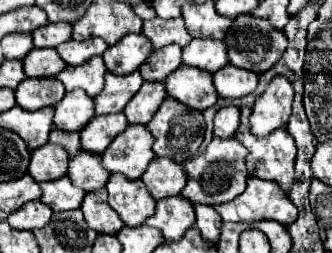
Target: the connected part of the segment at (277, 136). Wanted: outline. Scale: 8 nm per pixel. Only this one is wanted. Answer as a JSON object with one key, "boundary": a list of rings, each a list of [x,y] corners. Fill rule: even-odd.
{"boundary":[[[242,106],[242,118],[240,118],[240,126],[236,130],[236,140],[248,150],[248,156],[246,156],[248,174],[256,176],[256,178],[270,178],[270,180],[278,182],[284,192],[290,192],[292,182],[294,182],[294,158],[296,158],[294,138],[284,128],[268,134],[266,138],[256,138],[250,132],[248,118],[250,118],[250,106]]]}

